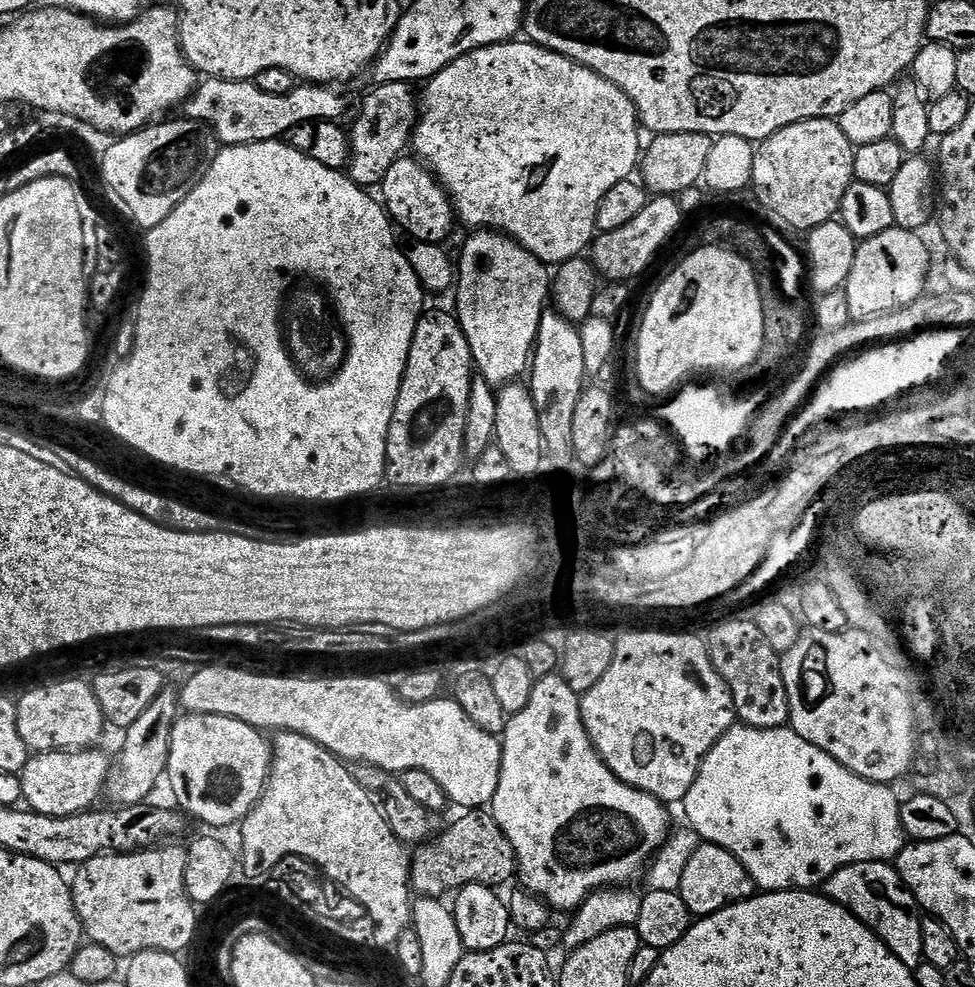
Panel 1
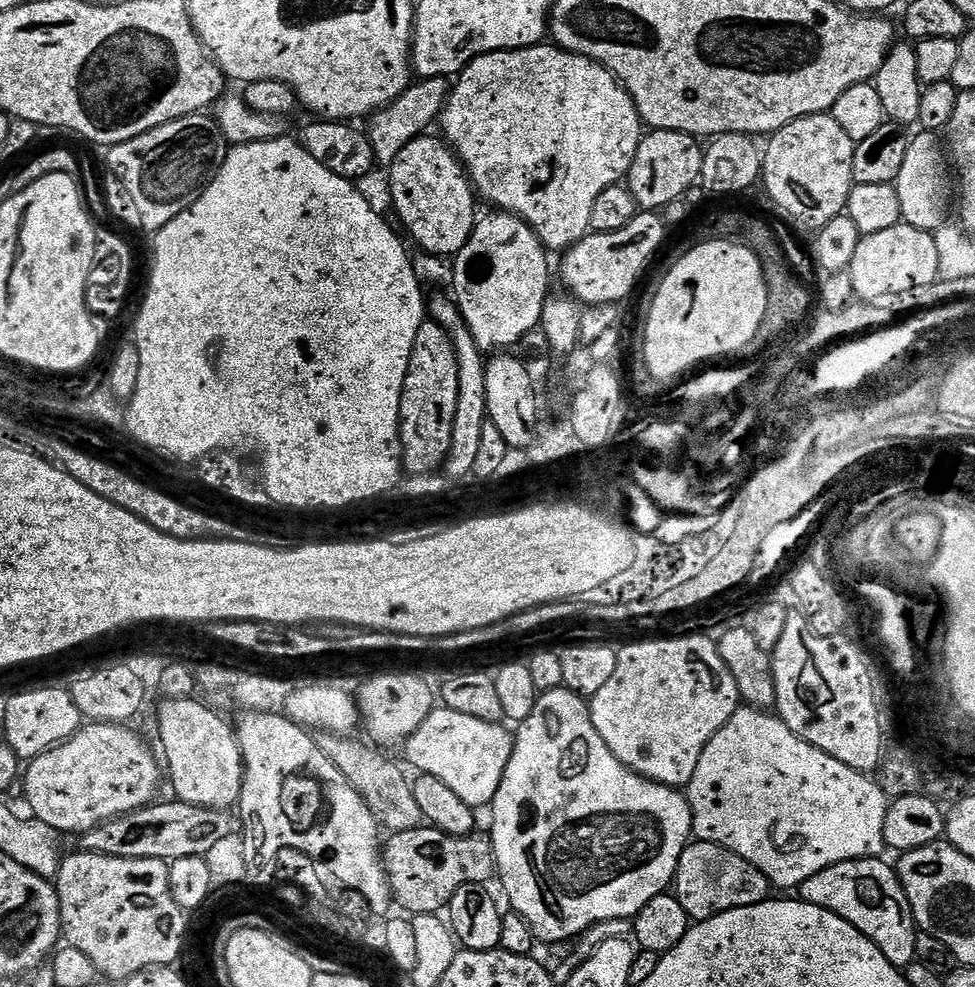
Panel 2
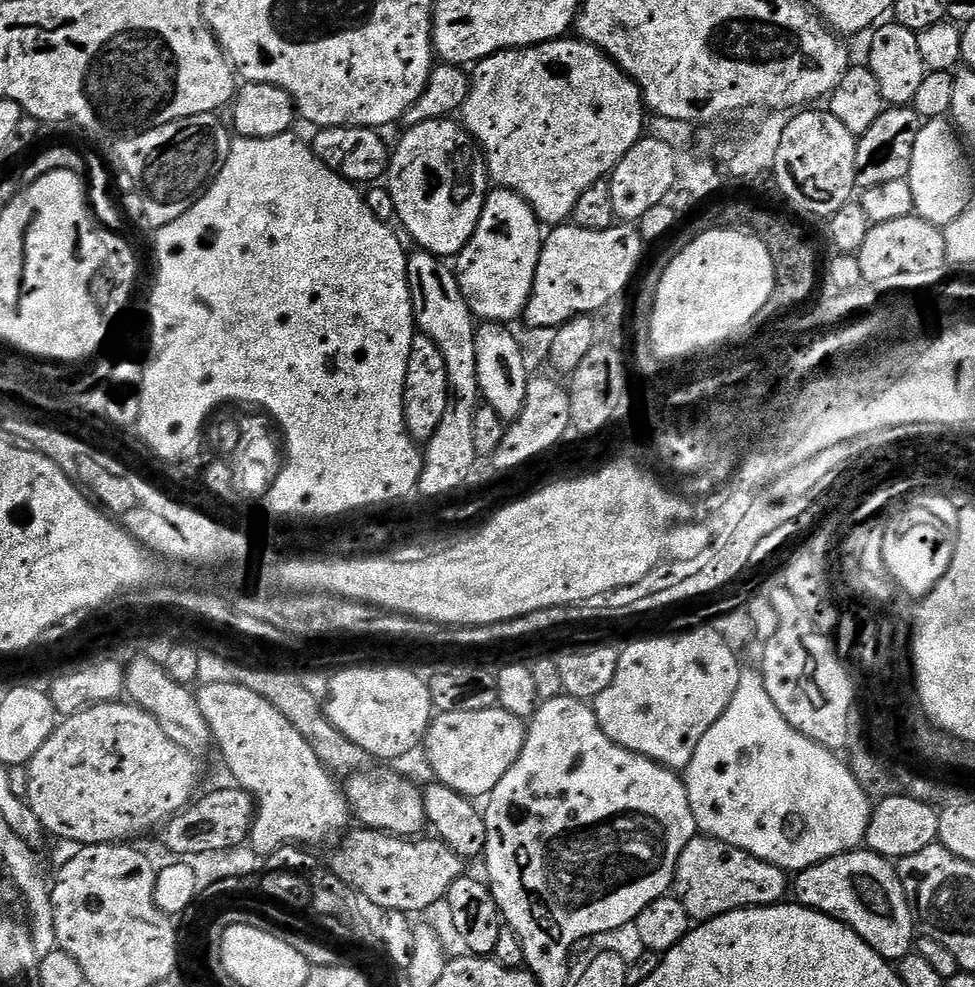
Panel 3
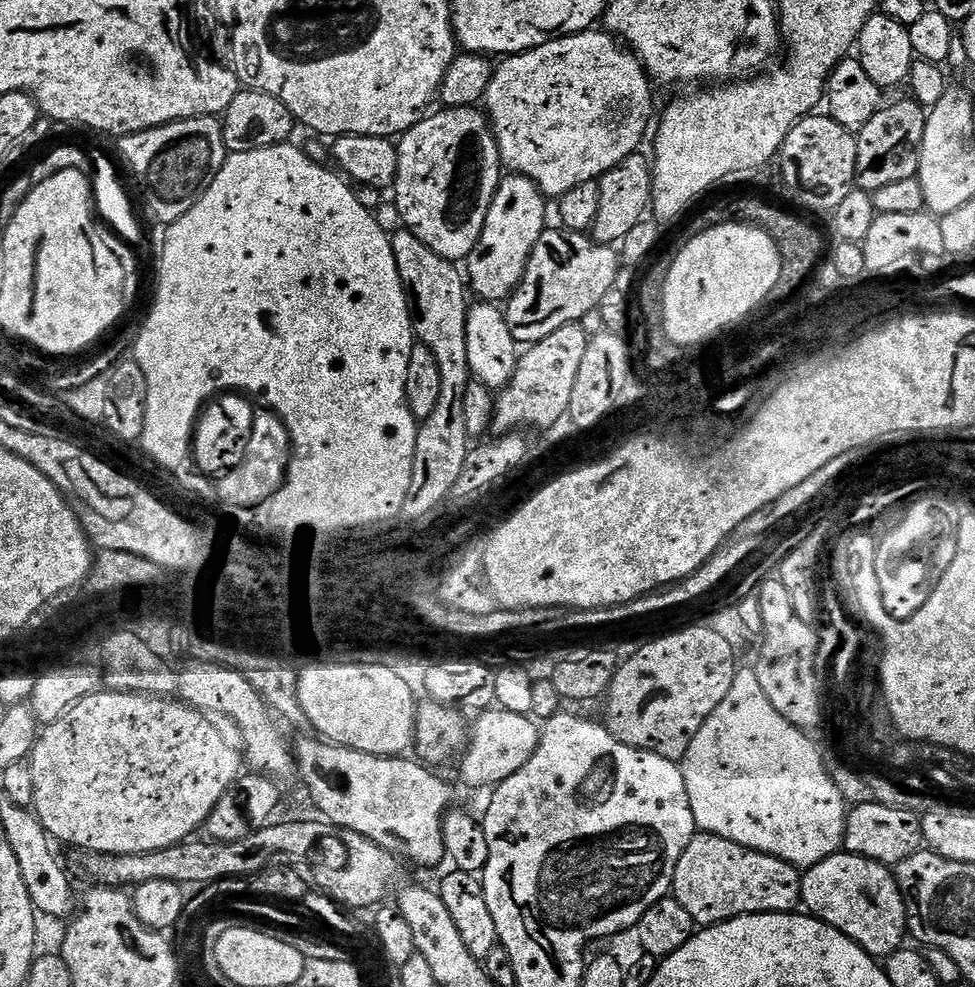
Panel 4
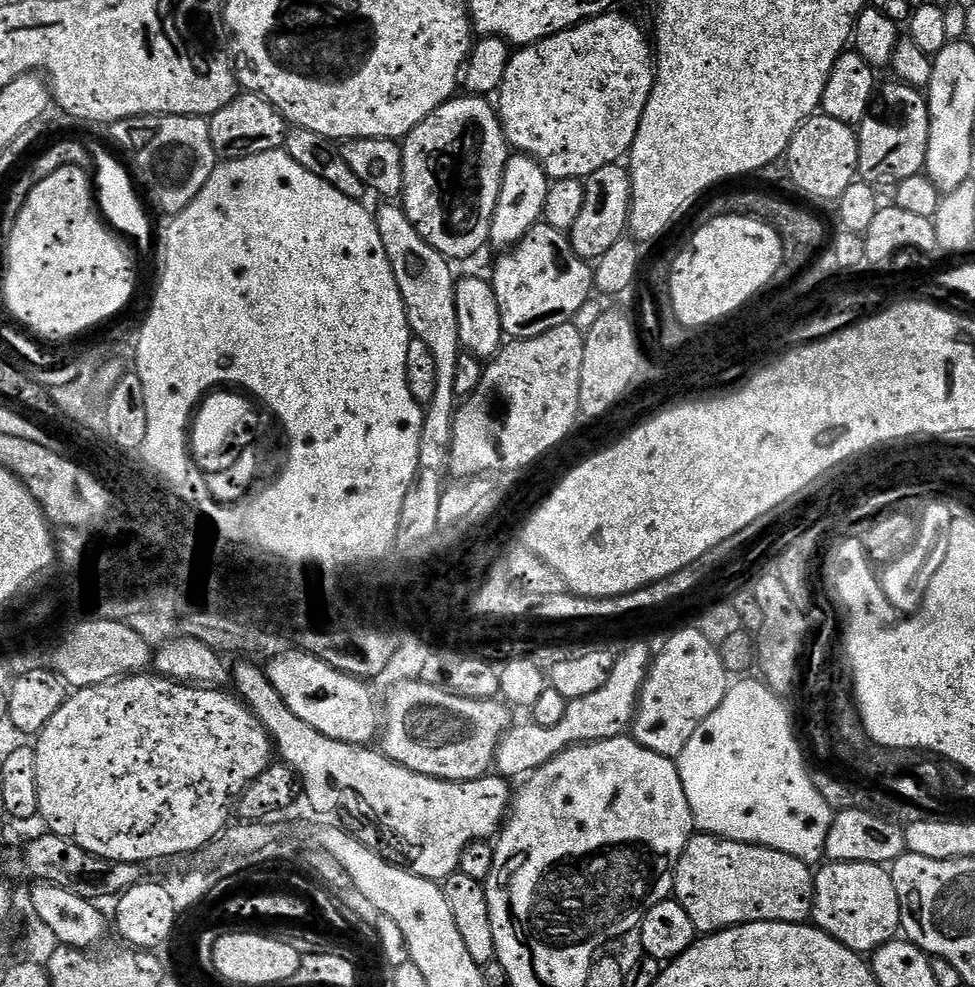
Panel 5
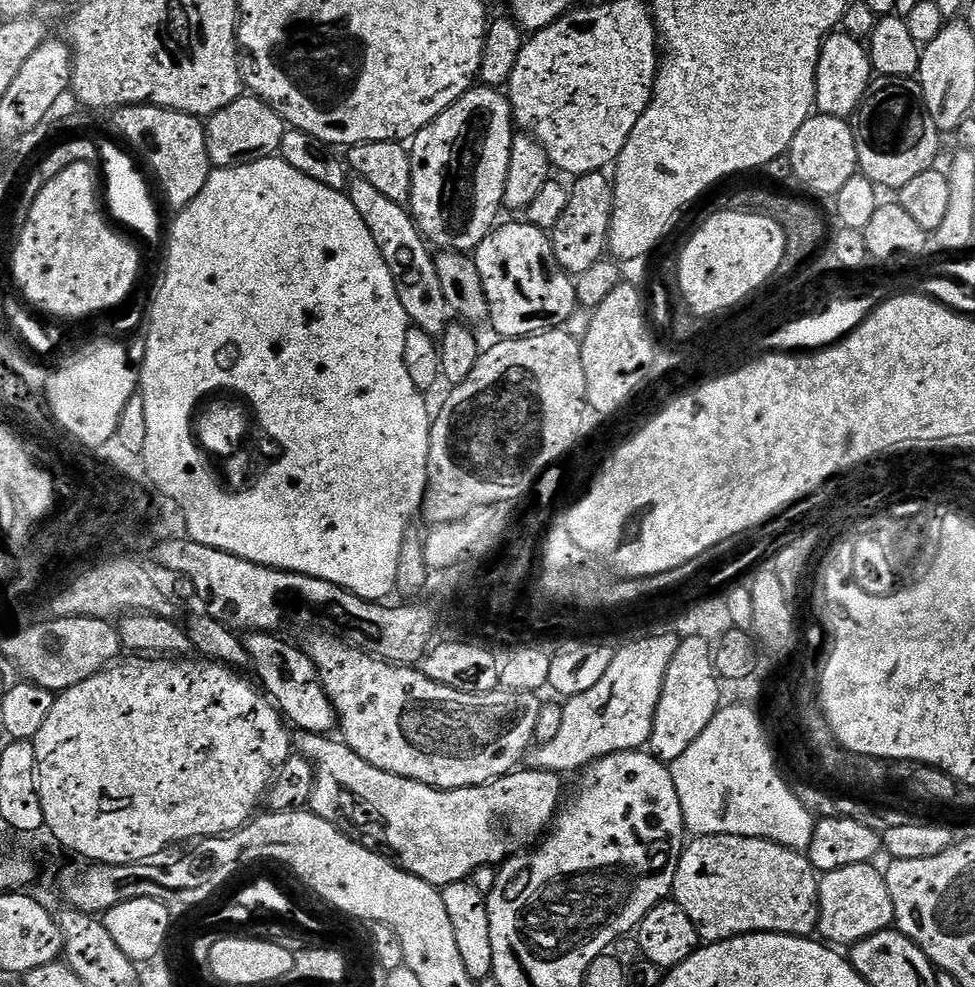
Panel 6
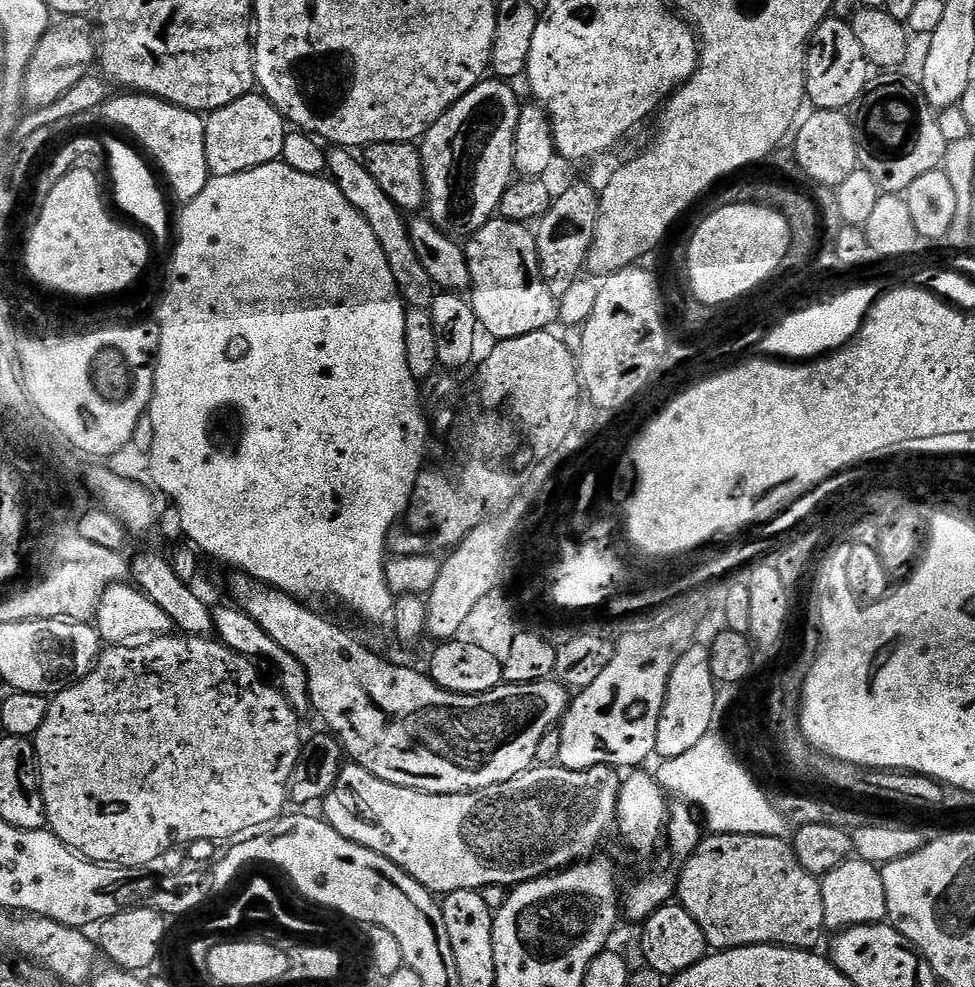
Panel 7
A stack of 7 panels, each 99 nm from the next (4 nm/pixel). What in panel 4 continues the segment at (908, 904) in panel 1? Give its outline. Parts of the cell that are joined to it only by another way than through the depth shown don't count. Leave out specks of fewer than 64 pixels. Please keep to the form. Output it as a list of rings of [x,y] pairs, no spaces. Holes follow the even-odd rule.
[[[843,850],[835,852],[803,873],[800,899],[811,915],[834,926],[834,930],[846,934],[846,938],[877,958],[887,958],[900,951],[909,935],[908,911],[893,869],[870,858]]]

